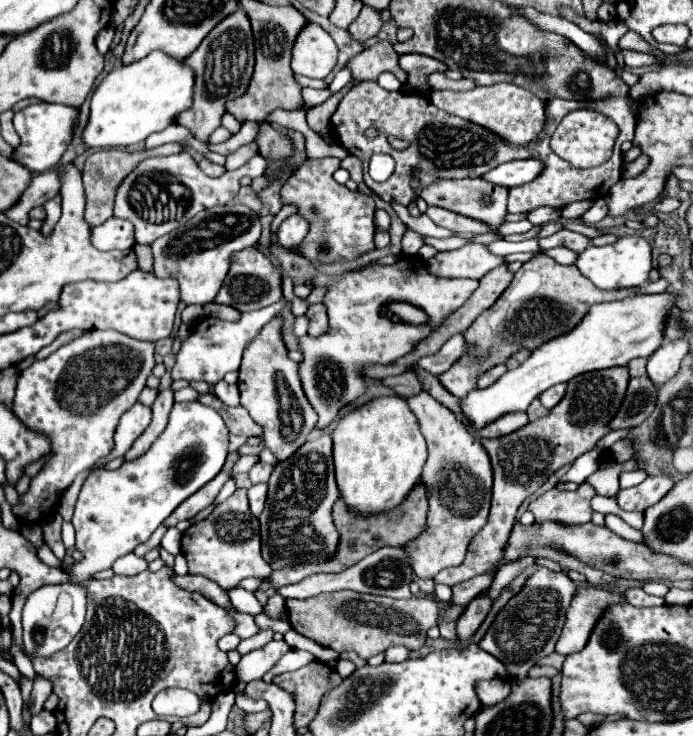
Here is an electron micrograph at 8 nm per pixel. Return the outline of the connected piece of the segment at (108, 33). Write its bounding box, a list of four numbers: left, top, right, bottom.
[96,27,114,55]

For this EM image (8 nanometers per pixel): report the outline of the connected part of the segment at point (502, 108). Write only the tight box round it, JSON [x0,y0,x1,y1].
[430,83,546,147]

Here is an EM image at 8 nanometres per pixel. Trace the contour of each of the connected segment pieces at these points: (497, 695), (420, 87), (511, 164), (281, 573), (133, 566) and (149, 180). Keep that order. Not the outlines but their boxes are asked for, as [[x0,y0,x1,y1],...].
[[475,678,510,706],[400,55,448,93],[482,159,542,189],[266,483,428,587],[112,553,148,575],[114,151,268,245]]

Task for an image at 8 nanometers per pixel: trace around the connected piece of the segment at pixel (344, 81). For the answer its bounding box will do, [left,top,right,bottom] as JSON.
[328,69,352,93]

